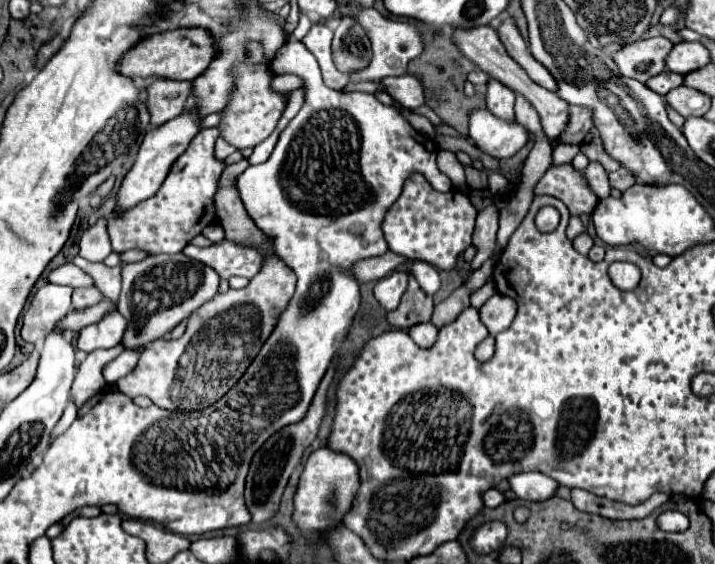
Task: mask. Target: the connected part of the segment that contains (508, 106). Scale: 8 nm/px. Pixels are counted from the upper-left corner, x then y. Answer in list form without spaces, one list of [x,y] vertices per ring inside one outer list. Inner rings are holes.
[[[489,79],[487,83],[487,109],[501,119],[513,119],[513,105],[515,105],[515,91],[507,85],[499,83],[497,79]]]

